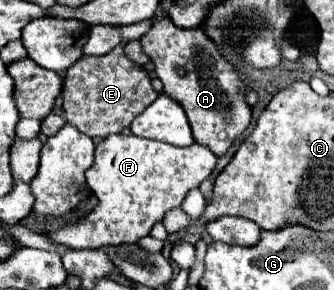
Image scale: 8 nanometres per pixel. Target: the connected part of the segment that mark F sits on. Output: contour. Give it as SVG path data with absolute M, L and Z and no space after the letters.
M133 134L107 136L97 144L95 162L85 172L89 188L99 198L97 208L83 222L65 226L49 238L75 250L137 242L151 232L155 222L163 220L165 212L181 206L187 192L207 180L215 166L217 156L201 144L177 148Z

